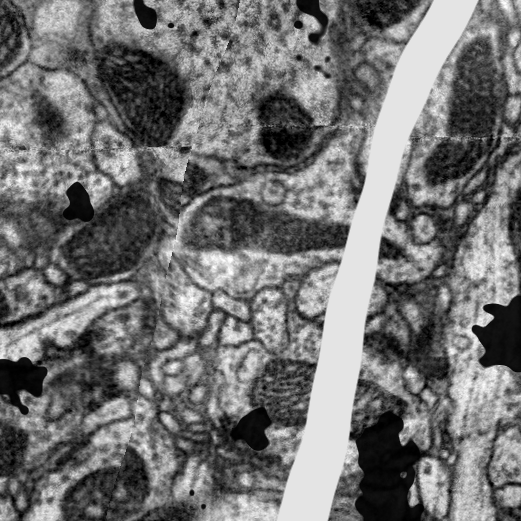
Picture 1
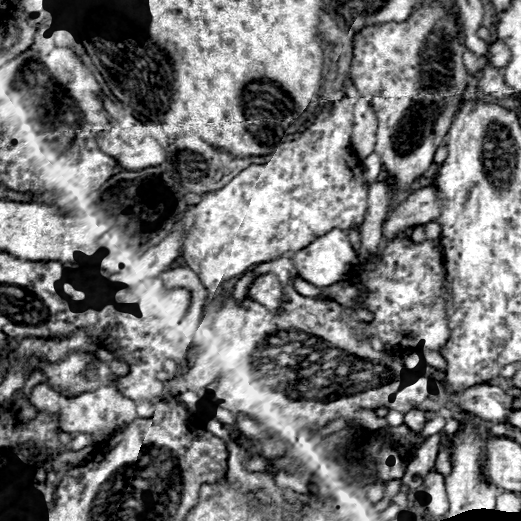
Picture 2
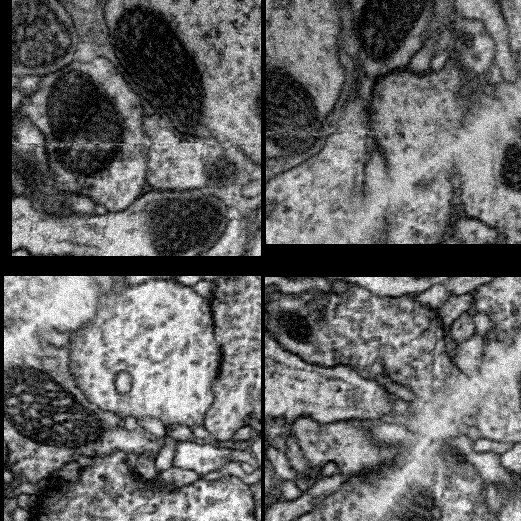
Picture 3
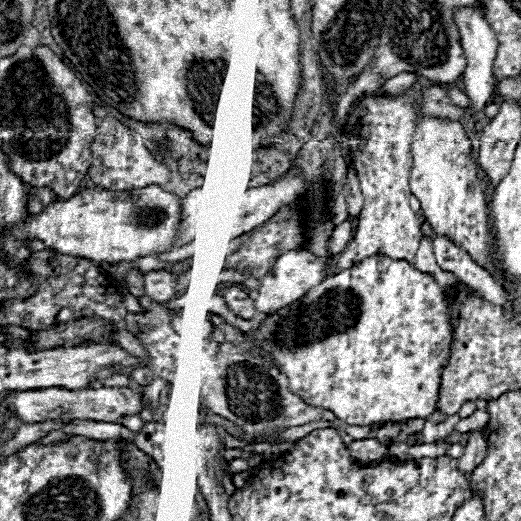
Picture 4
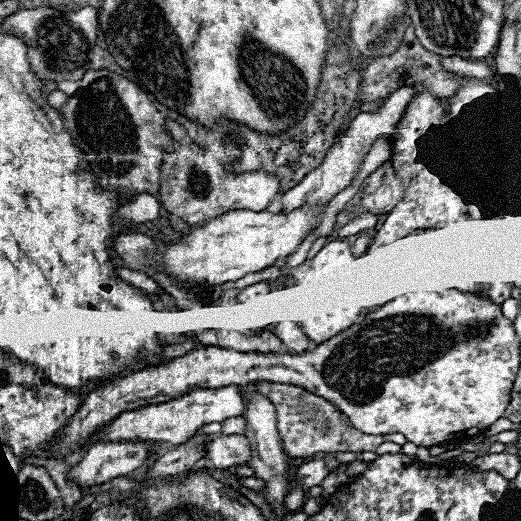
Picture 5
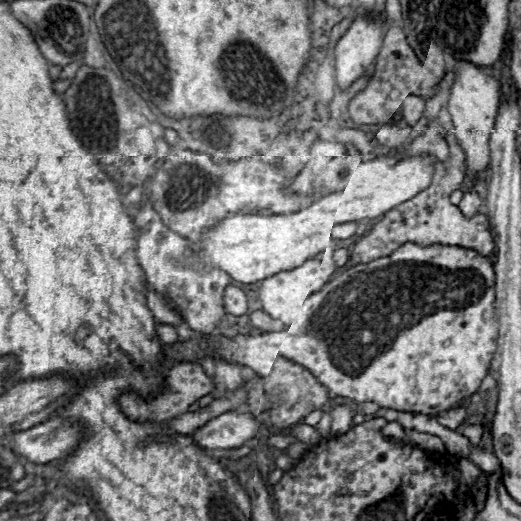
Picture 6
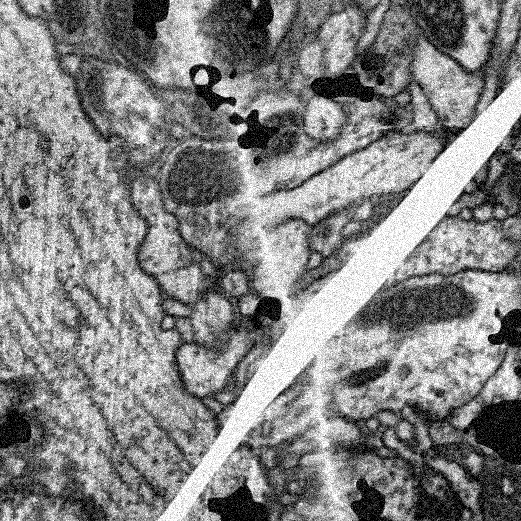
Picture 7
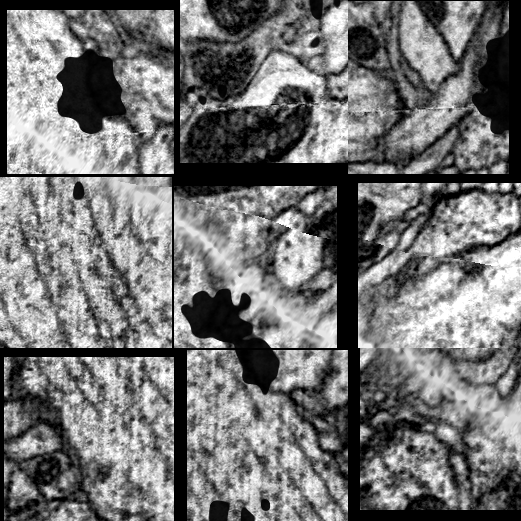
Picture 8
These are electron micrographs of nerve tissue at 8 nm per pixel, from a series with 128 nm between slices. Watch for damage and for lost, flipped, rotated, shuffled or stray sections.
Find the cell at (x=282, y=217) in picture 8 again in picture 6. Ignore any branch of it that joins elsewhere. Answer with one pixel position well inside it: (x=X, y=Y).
(x=295, y=294)

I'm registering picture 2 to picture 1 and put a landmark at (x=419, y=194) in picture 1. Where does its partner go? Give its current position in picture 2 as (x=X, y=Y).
(x=390, y=154)

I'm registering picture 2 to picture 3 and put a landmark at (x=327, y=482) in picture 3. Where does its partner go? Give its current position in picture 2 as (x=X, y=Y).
(x=71, y=460)

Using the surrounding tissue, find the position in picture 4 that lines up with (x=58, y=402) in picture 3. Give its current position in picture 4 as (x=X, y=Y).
(x=271, y=388)

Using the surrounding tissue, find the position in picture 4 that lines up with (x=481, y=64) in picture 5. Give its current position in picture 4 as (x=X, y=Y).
(x=449, y=84)

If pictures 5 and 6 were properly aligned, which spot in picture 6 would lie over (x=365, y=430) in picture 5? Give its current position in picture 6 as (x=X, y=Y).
(x=339, y=394)

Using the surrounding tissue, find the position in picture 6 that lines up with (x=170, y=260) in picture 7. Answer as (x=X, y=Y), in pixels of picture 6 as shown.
(x=172, y=273)

